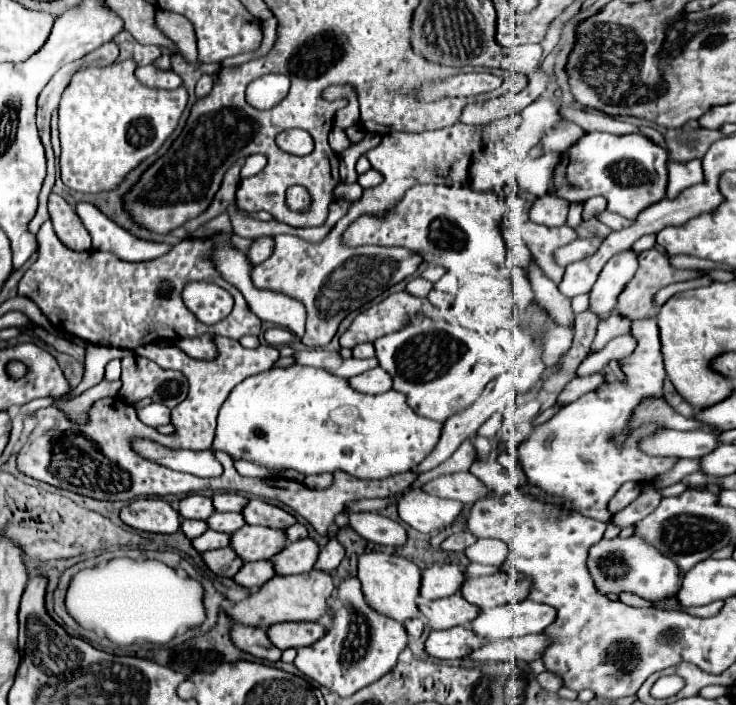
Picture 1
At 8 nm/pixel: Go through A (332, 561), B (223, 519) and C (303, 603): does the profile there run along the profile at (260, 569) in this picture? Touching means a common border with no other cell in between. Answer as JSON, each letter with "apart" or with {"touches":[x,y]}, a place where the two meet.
{"A":"apart","B":"apart","C":{"touches":[263,583]}}

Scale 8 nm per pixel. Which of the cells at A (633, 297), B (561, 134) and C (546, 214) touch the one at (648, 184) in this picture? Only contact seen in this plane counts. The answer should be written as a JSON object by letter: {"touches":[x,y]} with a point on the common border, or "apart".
{"A":"apart","B":{"touches":[574,142]},"C":{"touches":[558,198]}}

